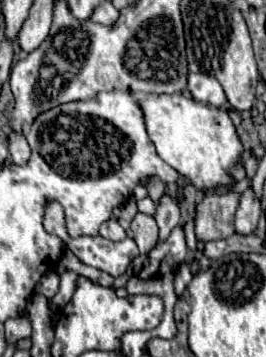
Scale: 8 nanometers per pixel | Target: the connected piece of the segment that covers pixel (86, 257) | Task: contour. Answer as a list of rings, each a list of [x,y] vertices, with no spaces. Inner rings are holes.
[[[96,235],[96,237],[76,237],[76,239],[66,237],[64,243],[84,265],[96,267],[112,277],[126,273],[132,261],[140,255],[134,239],[124,239],[114,243]]]

